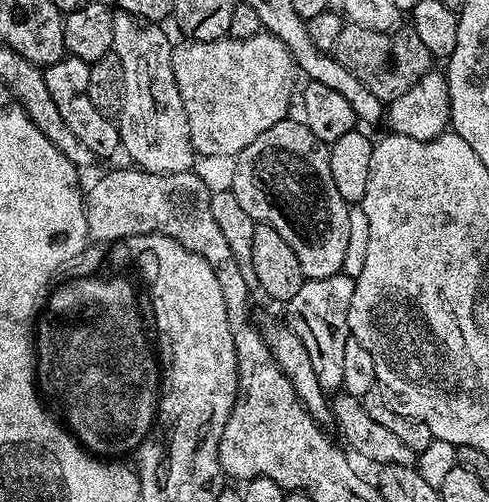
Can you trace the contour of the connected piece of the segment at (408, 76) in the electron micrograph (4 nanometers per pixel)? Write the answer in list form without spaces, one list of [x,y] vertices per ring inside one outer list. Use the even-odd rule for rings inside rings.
[[[348,23],[340,31],[333,55],[337,62],[341,62],[341,66],[345,66],[345,70],[357,74],[357,78],[361,78],[361,82],[365,82],[365,86],[369,86],[369,90],[373,90],[373,94],[377,94],[377,98],[384,102],[401,98],[401,94],[405,94],[433,68],[433,57],[429,50],[425,50],[421,38],[417,38],[417,34],[410,30],[399,30],[394,34],[374,32]]]

